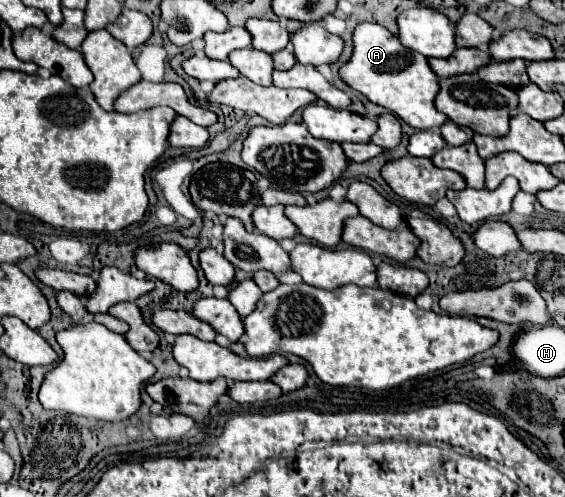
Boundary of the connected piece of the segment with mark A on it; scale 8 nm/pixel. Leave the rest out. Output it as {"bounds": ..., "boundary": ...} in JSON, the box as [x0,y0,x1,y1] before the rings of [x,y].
{"bounds":[338,24,448,130],"boundary":[[[358,24],[354,28],[354,50],[346,64],[338,70],[342,82],[352,90],[366,96],[370,102],[384,106],[386,110],[398,114],[406,124],[416,130],[428,130],[432,126],[442,126],[448,118],[436,110],[434,96],[438,94],[438,80],[428,60],[418,52],[412,52],[400,44],[400,40],[384,30],[380,24]]]}

